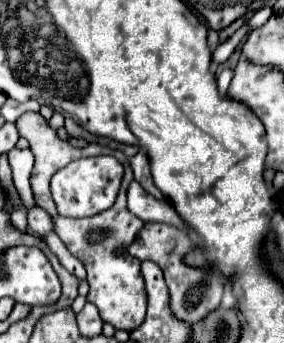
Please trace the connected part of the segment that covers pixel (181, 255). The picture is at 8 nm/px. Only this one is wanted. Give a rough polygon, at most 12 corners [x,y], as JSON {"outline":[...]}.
{"outline":[[146,224],[132,256],[164,270],[176,316],[218,308],[228,276],[184,262],[196,244],[170,224]]}

